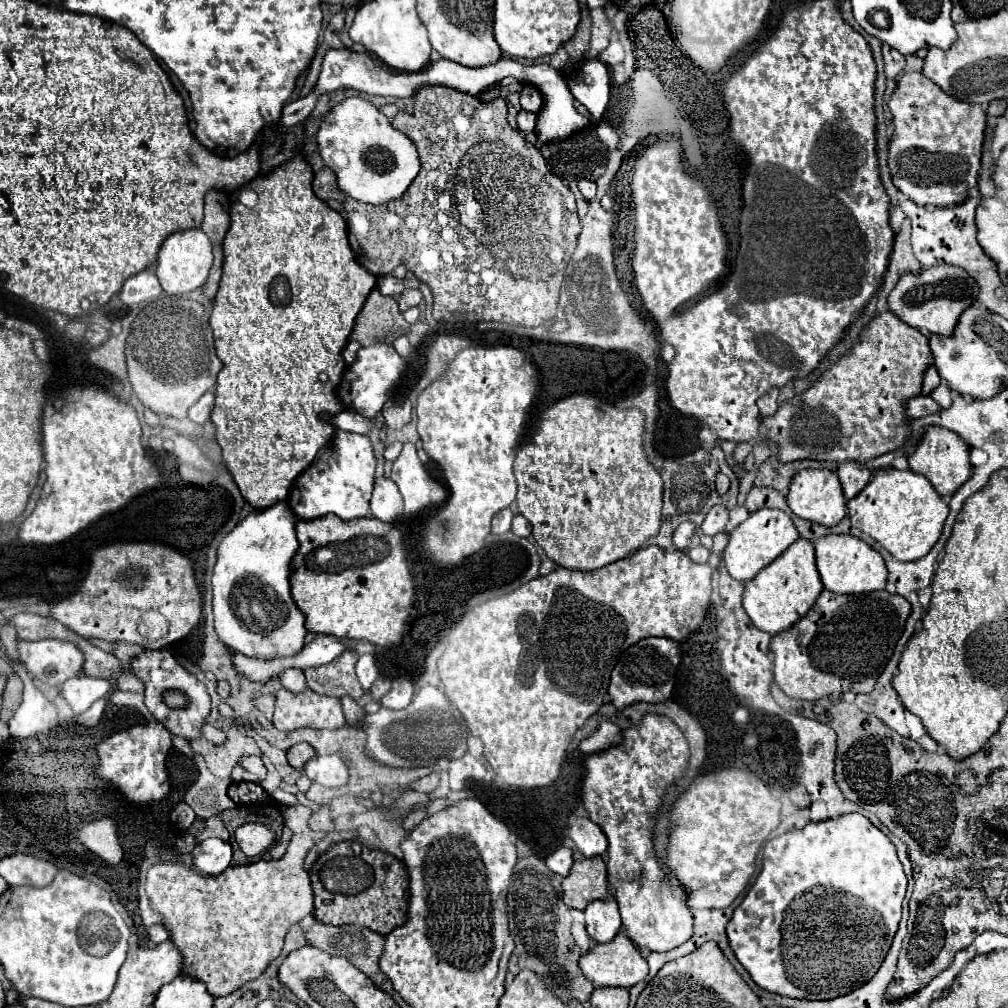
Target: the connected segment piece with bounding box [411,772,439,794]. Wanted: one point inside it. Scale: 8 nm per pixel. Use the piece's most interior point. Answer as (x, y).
(427, 784)

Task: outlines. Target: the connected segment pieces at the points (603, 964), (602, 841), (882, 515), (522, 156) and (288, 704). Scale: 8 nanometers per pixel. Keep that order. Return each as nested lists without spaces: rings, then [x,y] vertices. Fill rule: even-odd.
[[[617,934],[607,944],[597,944],[579,960],[579,966],[595,986],[631,988],[649,972],[647,960],[625,934]]]
[[[573,818],[569,826],[569,838],[575,842],[583,856],[601,856],[607,850],[607,836],[603,830],[587,818]]]
[[[879,470],[871,482],[847,502],[849,520],[855,528],[877,540],[893,558],[911,562],[925,556],[939,540],[943,522],[949,514],[947,502],[935,492],[935,488],[923,476],[911,470]]]
[[[425,86],[415,94],[415,112],[413,114],[399,112],[393,118],[393,128],[403,132],[415,144],[415,148],[419,152],[419,160],[421,160],[421,172],[417,174],[417,178],[413,180],[413,184],[409,186],[405,196],[401,196],[397,200],[391,200],[389,204],[369,206],[369,204],[357,202],[357,200],[349,198],[345,192],[341,192],[331,168],[319,170],[315,174],[315,180],[313,180],[313,192],[319,198],[335,198],[343,204],[345,212],[347,212],[349,244],[355,252],[355,258],[375,276],[387,276],[387,274],[393,272],[393,268],[403,264],[409,272],[413,272],[421,282],[425,282],[431,288],[431,294],[433,294],[433,300],[435,300],[435,320],[457,322],[457,320],[471,318],[471,322],[483,322],[485,320],[485,322],[505,322],[505,324],[517,324],[517,326],[541,326],[543,322],[549,322],[555,316],[555,310],[557,310],[559,288],[561,288],[561,282],[563,282],[567,262],[571,260],[571,256],[575,252],[577,238],[579,238],[579,232],[581,232],[581,222],[577,218],[573,192],[563,184],[563,180],[559,176],[549,172],[541,152],[533,144],[529,144],[519,130],[509,126],[505,100],[503,98],[493,98],[489,102],[483,102],[477,96],[461,94],[461,92],[457,92],[453,88],[447,88],[447,86]]]
[[[285,688],[277,692],[273,724],[277,730],[297,728],[343,728],[345,716],[339,698],[329,698],[311,690],[293,694]]]

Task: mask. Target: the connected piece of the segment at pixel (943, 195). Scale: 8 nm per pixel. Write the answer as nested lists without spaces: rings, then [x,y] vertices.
[[[911,72],[911,74],[903,74],[897,82],[897,88],[889,100],[889,110],[893,114],[893,136],[891,136],[891,142],[889,142],[889,168],[891,168],[891,178],[893,178],[893,184],[903,192],[907,194],[915,204],[919,206],[927,206],[927,204],[933,204],[933,206],[955,206],[955,204],[961,204],[967,200],[969,196],[969,186],[975,186],[977,182],[977,174],[979,174],[979,162],[981,162],[981,146],[983,146],[983,130],[985,130],[985,112],[979,104],[967,104],[967,102],[959,102],[951,96],[947,96],[945,92],[941,92],[941,88],[937,88],[937,84],[933,84],[929,78],[925,78],[923,74],[917,74],[917,72]]]

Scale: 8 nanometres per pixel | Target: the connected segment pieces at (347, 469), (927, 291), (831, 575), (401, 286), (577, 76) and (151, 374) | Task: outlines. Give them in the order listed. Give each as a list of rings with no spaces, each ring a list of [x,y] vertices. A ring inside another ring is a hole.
[[[341,430],[335,440],[319,452],[315,462],[295,480],[287,502],[301,520],[313,520],[325,514],[335,514],[341,520],[369,516],[375,466],[377,460],[369,436]]]
[[[933,266],[921,274],[903,274],[899,284],[889,294],[887,302],[893,314],[913,328],[925,328],[931,334],[949,336],[957,324],[959,314],[975,304],[977,284],[973,278],[957,266]]]
[[[829,534],[815,540],[815,558],[823,586],[835,594],[863,594],[885,588],[887,568],[883,558],[857,536]]]
[[[387,276],[387,278],[379,278],[377,286],[379,286],[381,294],[385,294],[385,296],[397,296],[397,294],[409,290],[409,288],[419,288],[419,280],[417,278],[395,280],[393,276]]]
[[[583,60],[577,72],[567,80],[571,94],[587,106],[593,120],[601,120],[609,100],[609,68],[599,60]]]
[[[161,296],[137,314],[127,336],[125,362],[129,382],[143,406],[175,418],[187,416],[187,410],[207,390],[215,388],[217,374],[223,368],[215,354],[213,330],[203,304],[177,296]]]

